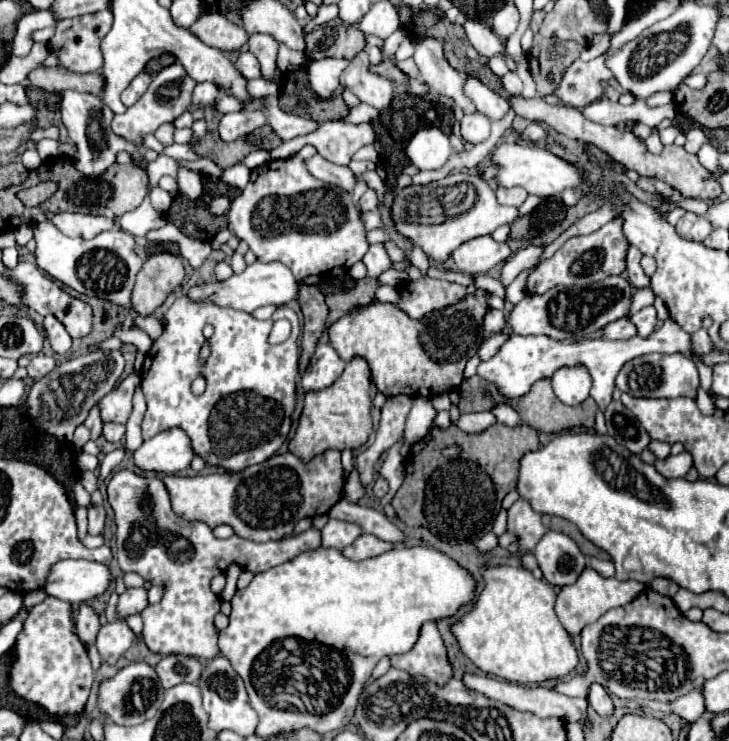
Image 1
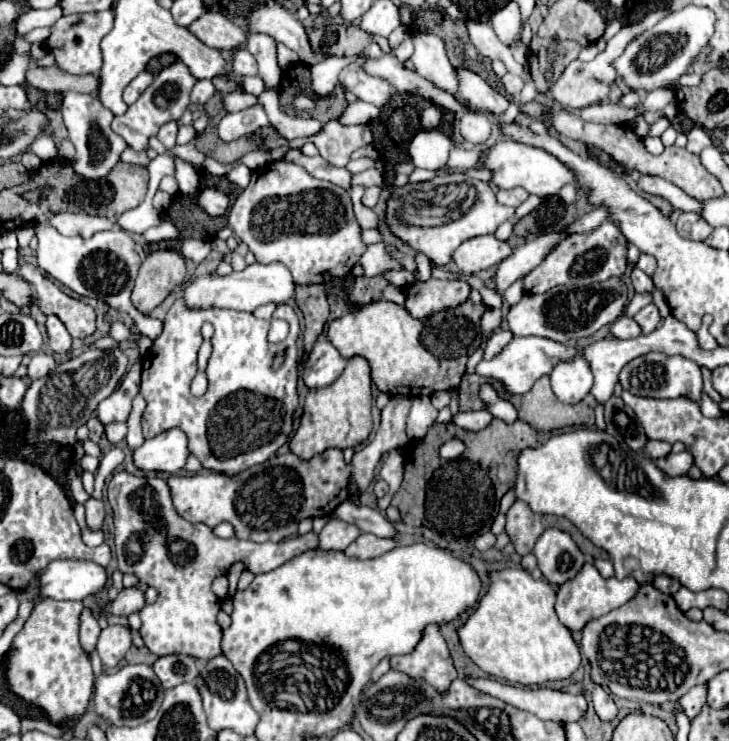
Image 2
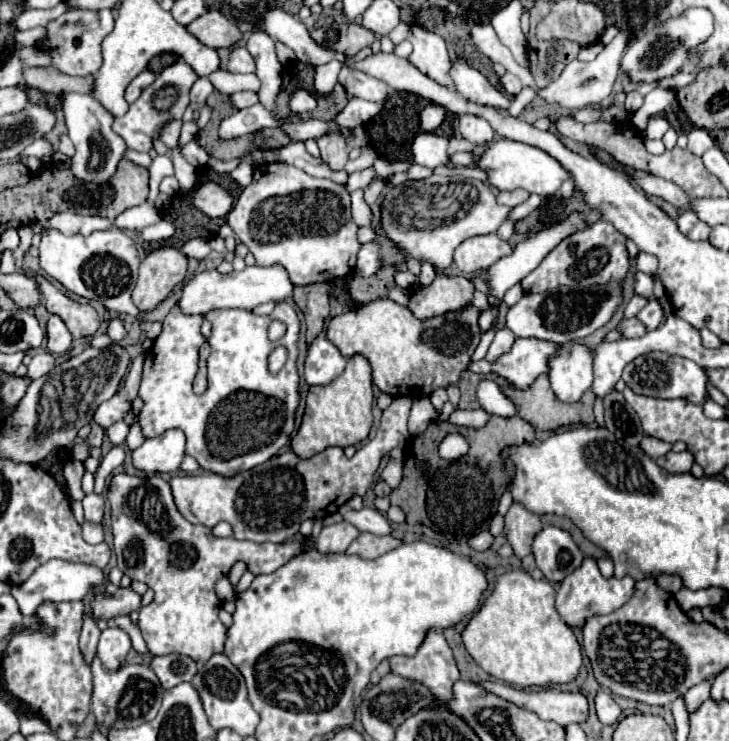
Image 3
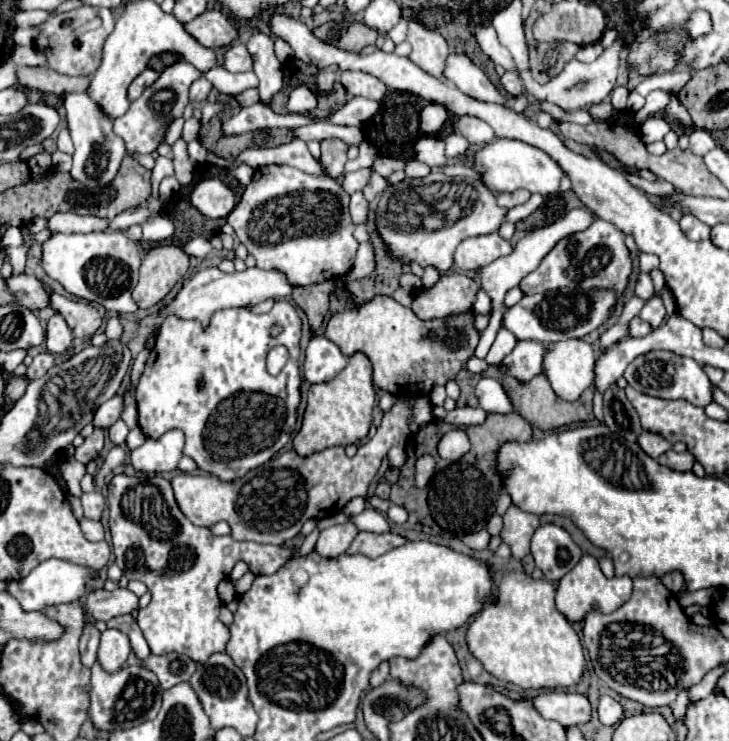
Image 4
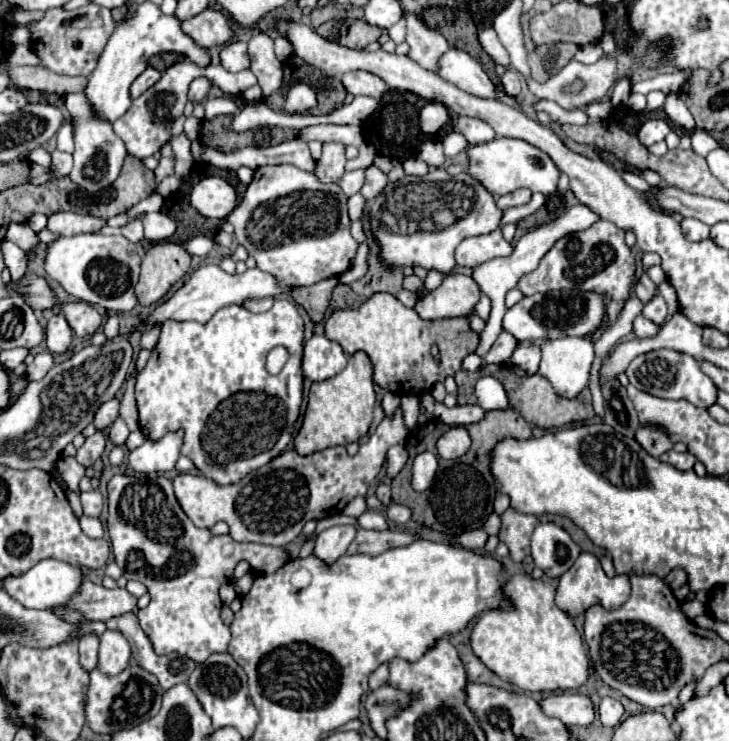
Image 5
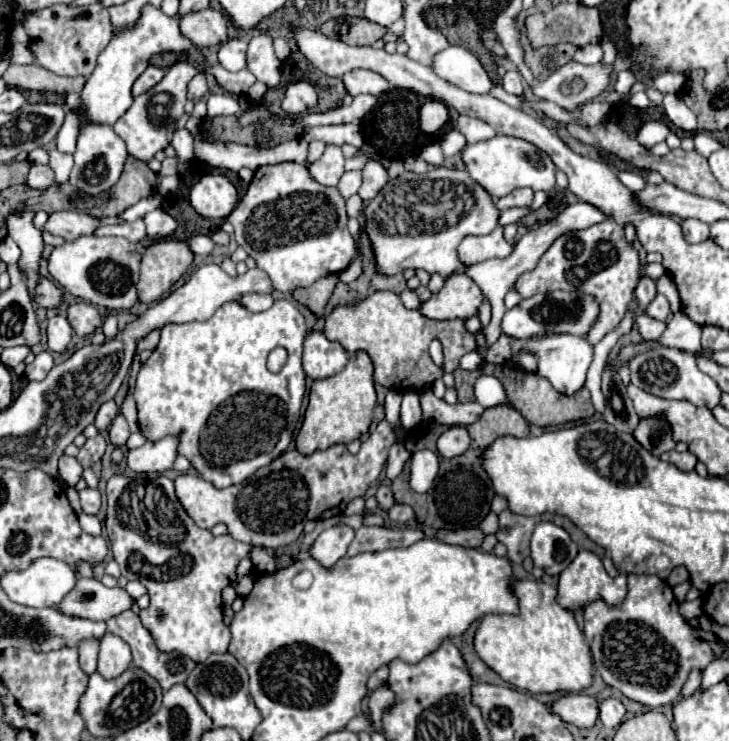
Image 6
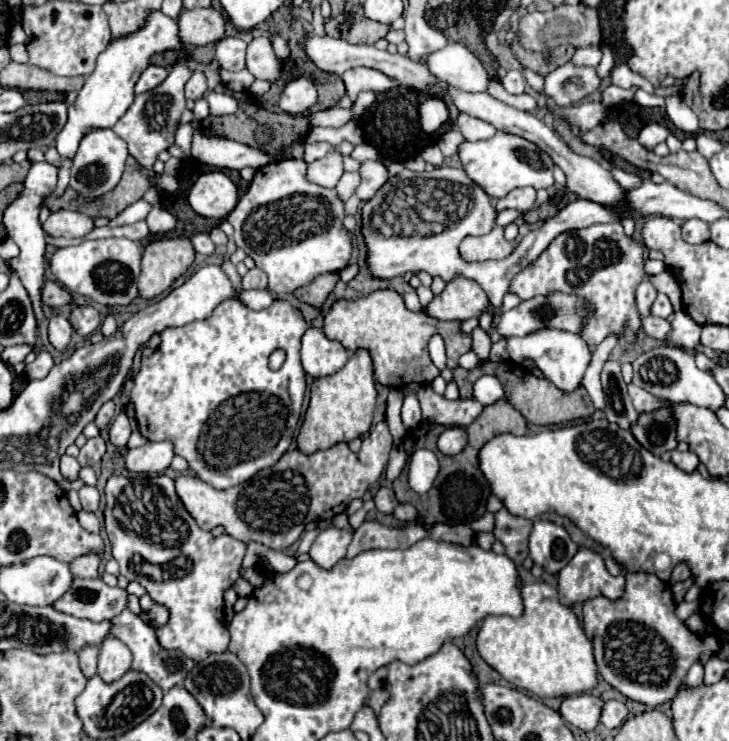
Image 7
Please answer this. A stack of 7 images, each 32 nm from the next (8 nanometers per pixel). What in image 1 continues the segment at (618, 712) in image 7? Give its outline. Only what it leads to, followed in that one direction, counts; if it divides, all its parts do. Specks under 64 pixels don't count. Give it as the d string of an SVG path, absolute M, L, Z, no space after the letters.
M592 684L592 686L590 686L588 702L590 702L590 706L592 706L600 716L610 716L610 714L614 712L614 704L612 704L606 688L600 686L600 684Z

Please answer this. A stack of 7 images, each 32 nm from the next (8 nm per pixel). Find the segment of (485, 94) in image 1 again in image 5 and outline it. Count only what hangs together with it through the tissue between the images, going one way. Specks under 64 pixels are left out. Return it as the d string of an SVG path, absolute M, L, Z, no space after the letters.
M448 50L440 60L440 76L460 90L478 96L496 100L496 86L490 82L480 64L462 50Z

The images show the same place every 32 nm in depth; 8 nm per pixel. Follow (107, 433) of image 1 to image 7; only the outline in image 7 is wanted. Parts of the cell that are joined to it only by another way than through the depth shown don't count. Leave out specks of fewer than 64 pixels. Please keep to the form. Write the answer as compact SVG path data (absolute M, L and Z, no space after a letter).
M118 414L116 420L112 422L110 426L110 442L118 448L118 450L124 450L126 448L126 442L130 438L130 422L126 418L126 414Z

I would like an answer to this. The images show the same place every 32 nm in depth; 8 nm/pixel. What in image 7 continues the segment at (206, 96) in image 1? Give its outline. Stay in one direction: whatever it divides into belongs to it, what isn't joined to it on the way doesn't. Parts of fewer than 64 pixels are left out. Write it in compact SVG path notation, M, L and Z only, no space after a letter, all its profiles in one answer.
M194 70L192 78L186 84L186 98L198 100L204 96L204 92L206 92L206 76L202 70Z

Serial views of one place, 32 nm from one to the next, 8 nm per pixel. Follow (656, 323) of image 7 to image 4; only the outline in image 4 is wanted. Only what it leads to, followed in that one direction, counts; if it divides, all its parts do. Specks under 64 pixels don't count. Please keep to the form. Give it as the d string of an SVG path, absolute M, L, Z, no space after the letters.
M636 316L636 318L632 318L632 320L628 322L628 336L632 336L632 338L646 336L650 330L652 330L652 328L648 328L648 324L644 324L638 316Z

